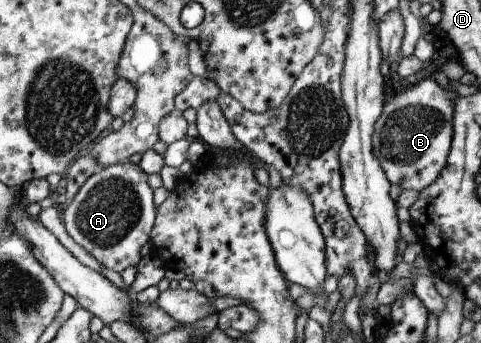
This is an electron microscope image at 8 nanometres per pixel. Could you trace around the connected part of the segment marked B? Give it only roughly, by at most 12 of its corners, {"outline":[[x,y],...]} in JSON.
{"outline":[[426,78],[384,101],[371,147],[389,185],[445,167],[453,101]]}

